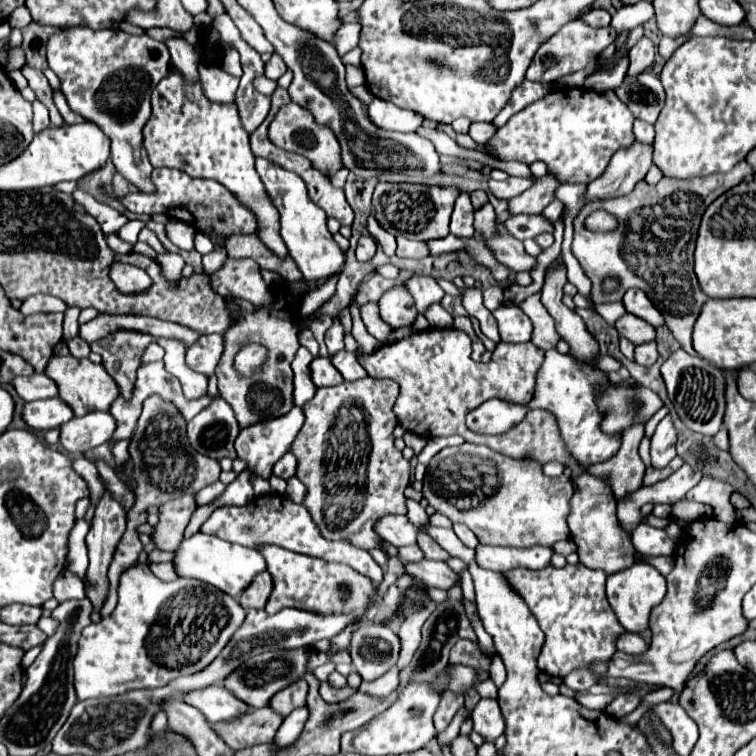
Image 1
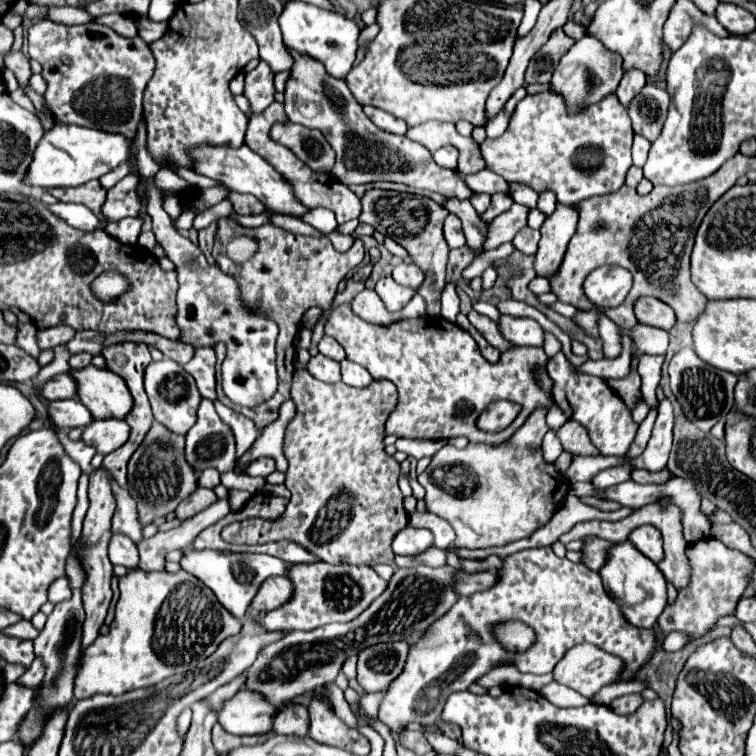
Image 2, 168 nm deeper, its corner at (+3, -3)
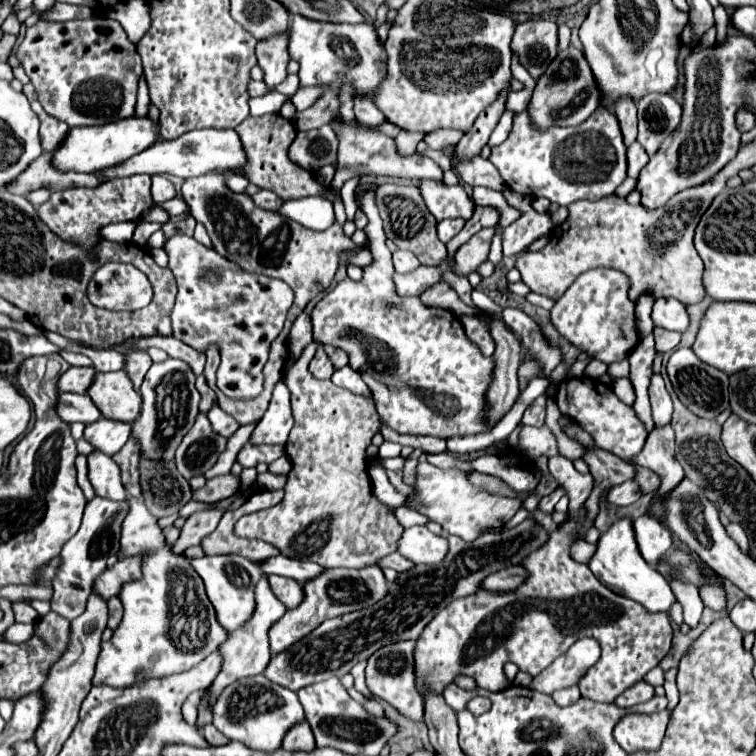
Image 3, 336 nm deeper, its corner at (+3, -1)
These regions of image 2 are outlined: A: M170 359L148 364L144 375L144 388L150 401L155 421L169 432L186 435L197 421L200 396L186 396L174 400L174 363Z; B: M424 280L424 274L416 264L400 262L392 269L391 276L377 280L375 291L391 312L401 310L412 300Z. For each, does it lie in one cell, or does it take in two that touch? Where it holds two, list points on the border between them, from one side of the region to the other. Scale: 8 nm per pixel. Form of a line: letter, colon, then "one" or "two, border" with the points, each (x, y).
A: one
B: two, border (391, 275), (397, 283), (413, 287), (416, 290)

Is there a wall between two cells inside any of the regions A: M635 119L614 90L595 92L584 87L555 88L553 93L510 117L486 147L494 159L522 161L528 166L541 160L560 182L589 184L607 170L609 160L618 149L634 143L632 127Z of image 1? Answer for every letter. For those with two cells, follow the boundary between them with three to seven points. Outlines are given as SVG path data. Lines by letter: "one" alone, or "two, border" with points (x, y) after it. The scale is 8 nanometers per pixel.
A: one

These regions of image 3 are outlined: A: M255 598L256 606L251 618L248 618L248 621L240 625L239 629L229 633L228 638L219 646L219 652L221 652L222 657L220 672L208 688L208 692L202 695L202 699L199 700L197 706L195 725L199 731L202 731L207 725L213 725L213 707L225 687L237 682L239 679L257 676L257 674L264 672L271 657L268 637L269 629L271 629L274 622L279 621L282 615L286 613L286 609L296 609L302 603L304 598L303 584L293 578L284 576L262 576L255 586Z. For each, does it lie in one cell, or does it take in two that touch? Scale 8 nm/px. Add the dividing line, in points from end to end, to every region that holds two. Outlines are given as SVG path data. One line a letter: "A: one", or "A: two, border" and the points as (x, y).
A: two, border (267, 577), (266, 581), (269, 589), (287, 608)

